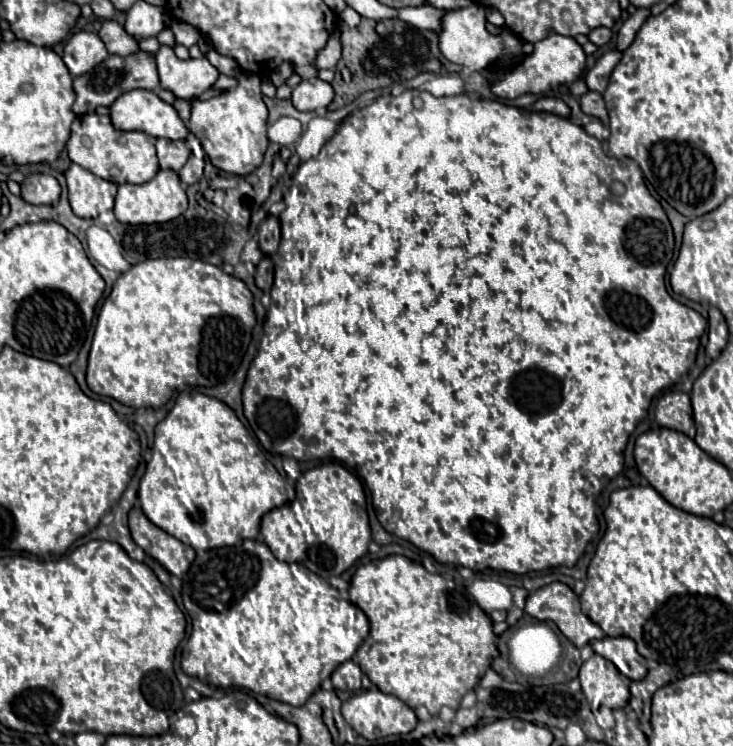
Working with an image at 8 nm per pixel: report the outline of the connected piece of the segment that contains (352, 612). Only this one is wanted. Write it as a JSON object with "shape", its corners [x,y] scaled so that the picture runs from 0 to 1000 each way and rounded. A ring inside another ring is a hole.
{"shape":[[[344,723],[344,725],[333,725],[327,733],[300,733],[300,736],[289,736],[289,739],[278,739],[273,744],[267,744],[259,765],[251,771],[251,787],[248,787],[248,806],[251,814],[262,830],[262,849],[251,865],[247,875],[247,895],[254,905],[267,908],[284,918],[292,921],[330,921],[330,924],[341,924],[347,929],[363,932],[368,937],[377,940],[387,940],[393,945],[415,945],[420,940],[420,934],[437,921],[437,916],[442,910],[447,910],[453,905],[453,899],[469,889],[477,886],[480,878],[486,875],[486,870],[491,867],[491,862],[502,854],[502,827],[477,806],[467,803],[464,795],[439,773],[426,768],[411,755],[385,755],[379,752],[371,739],[366,736],[363,728]]]}

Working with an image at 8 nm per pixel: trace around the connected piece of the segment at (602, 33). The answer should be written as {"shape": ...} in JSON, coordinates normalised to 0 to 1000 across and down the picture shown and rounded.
{"shape":[[[813,36],[813,39],[808,39],[808,44],[802,50],[810,60],[824,60],[835,52],[835,42],[829,36]]]}

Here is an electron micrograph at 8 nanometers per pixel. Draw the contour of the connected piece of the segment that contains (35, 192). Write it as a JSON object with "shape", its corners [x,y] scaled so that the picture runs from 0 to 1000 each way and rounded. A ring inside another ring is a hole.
{"shape":[[[38,235],[30,245],[30,267],[41,275],[71,275],[82,267],[82,248],[71,235]]]}

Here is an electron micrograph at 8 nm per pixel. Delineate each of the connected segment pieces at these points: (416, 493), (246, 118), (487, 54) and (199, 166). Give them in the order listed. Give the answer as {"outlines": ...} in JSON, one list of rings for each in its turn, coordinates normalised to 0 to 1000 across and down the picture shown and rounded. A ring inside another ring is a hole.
{"outlines":[[[[546,111],[533,115],[532,126],[527,130],[513,133],[510,141],[499,146],[488,146],[480,154],[475,154],[464,170],[464,176],[447,189],[431,210],[412,218],[398,240],[396,253],[387,261],[390,280],[382,286],[382,302],[385,302],[385,320],[379,336],[370,343],[374,354],[374,377],[368,390],[370,406],[366,413],[366,428],[360,433],[360,452],[355,460],[355,471],[347,479],[333,521],[330,521],[330,538],[333,538],[333,556],[349,580],[349,572],[357,575],[366,588],[371,591],[371,602],[385,610],[404,618],[426,618],[426,615],[458,615],[467,623],[472,623],[477,631],[483,631],[491,642],[497,642],[497,650],[505,655],[508,674],[516,690],[516,698],[521,706],[543,717],[570,736],[587,741],[598,755],[603,757],[630,757],[641,760],[644,765],[690,765],[696,768],[720,768],[720,765],[739,765],[750,760],[783,760],[791,744],[797,741],[805,723],[816,714],[816,698],[813,698],[813,666],[819,664],[824,647],[835,639],[840,639],[851,626],[851,599],[857,594],[859,580],[868,575],[868,570],[879,562],[887,546],[887,538],[900,527],[903,521],[920,516],[947,487],[950,471],[955,465],[955,452],[963,441],[963,428],[936,409],[925,406],[914,398],[909,390],[906,369],[909,358],[917,347],[914,336],[914,296],[900,277],[900,272],[887,261],[884,251],[879,248],[879,237],[873,224],[859,212],[847,214],[829,210],[821,200],[821,192],[802,181],[791,168],[780,165],[772,157],[761,157],[756,151],[731,151],[731,149],[712,149],[707,143],[688,141],[674,133],[641,133],[636,127],[619,127],[619,130],[592,130],[584,122],[572,119],[553,119]]],[[[330,101],[330,109],[325,109],[319,119],[311,119],[308,125],[300,125],[284,135],[265,133],[256,170],[273,186],[276,200],[281,202],[284,213],[295,227],[317,235],[338,235],[347,232],[349,224],[355,224],[366,200],[363,162],[366,146],[357,133],[355,103]]],[[[641,7],[636,12],[619,12],[611,15],[611,23],[606,23],[606,44],[600,44],[600,68],[608,79],[617,84],[641,90],[644,95],[660,95],[668,84],[688,74],[707,74],[712,71],[712,58],[704,47],[698,47],[696,39],[685,36],[685,44],[671,47],[660,36],[663,23],[660,23],[660,9],[658,7]]],[[[259,209],[251,221],[251,227],[243,229],[246,243],[248,243],[251,248],[262,248],[262,245],[267,245],[267,243],[270,243],[277,235],[278,223],[280,214],[277,212]]]]}

